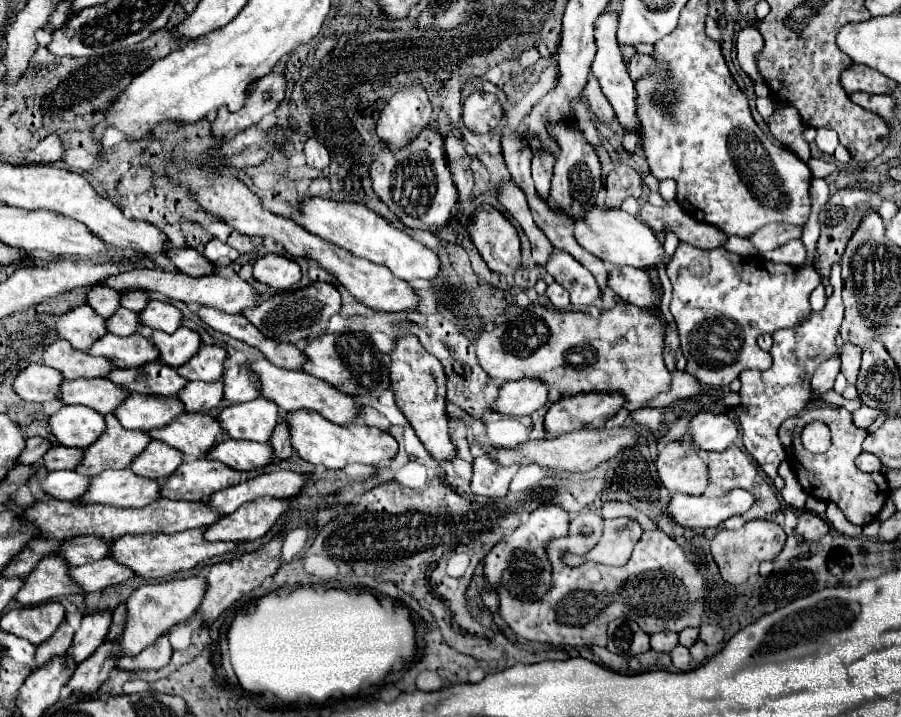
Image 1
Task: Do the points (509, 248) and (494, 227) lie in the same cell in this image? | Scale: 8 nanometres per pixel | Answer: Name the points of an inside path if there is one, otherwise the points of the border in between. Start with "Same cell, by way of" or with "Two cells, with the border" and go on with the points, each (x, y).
Same cell, by way of (511, 245), (506, 230)

